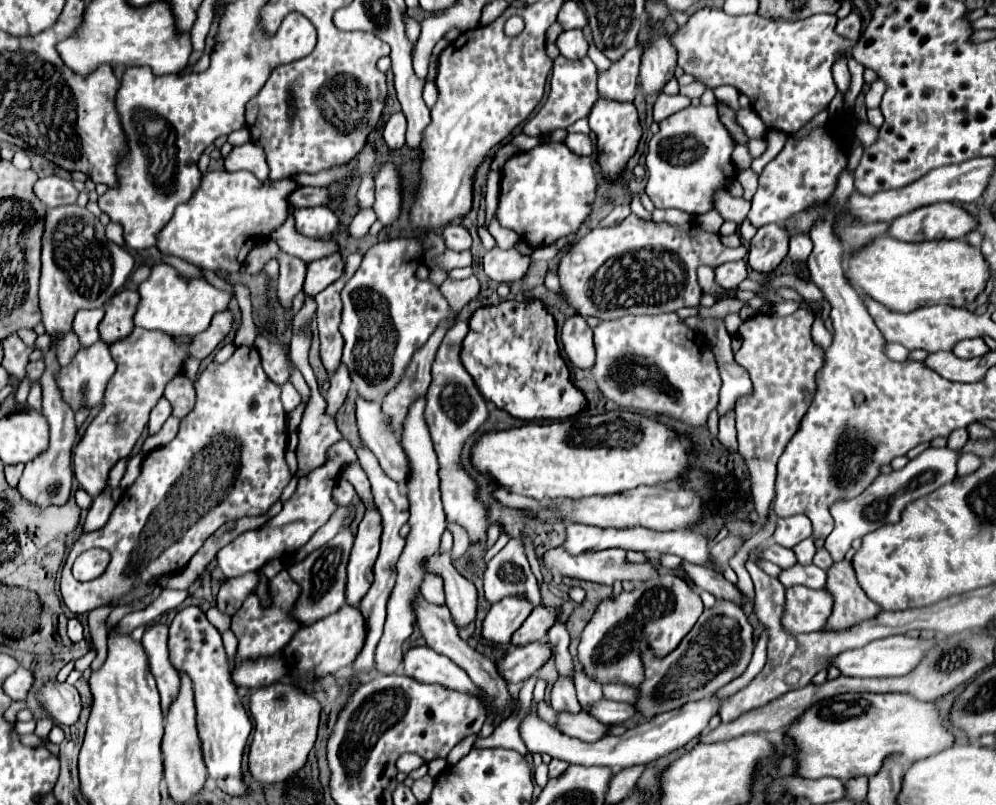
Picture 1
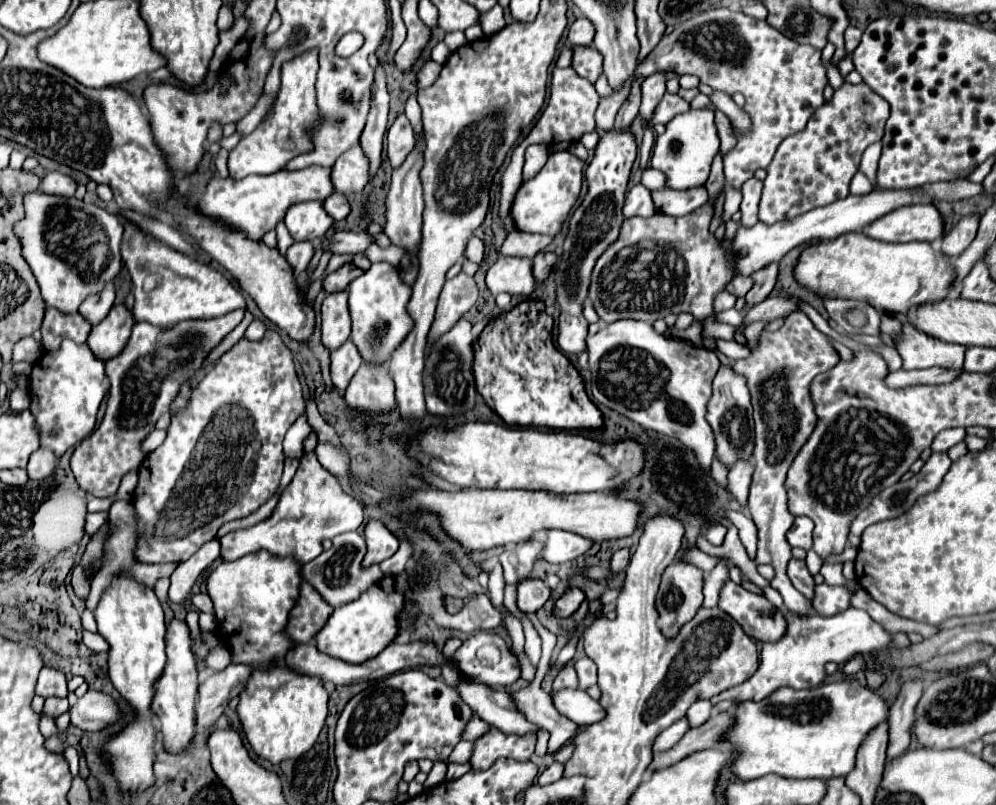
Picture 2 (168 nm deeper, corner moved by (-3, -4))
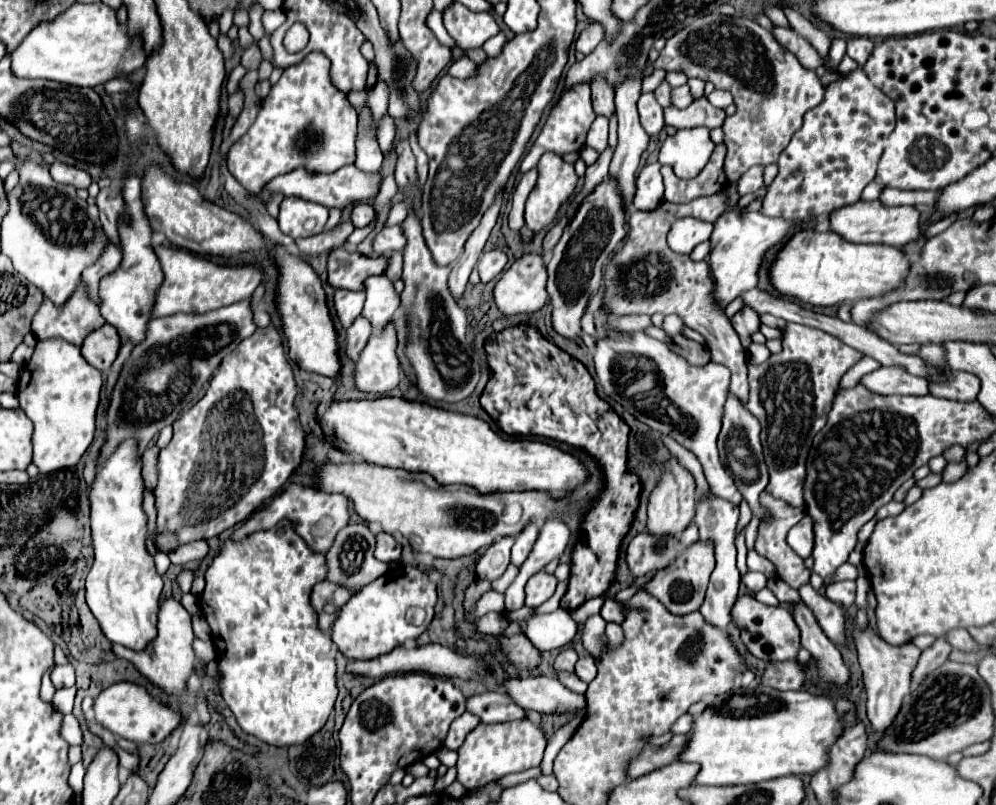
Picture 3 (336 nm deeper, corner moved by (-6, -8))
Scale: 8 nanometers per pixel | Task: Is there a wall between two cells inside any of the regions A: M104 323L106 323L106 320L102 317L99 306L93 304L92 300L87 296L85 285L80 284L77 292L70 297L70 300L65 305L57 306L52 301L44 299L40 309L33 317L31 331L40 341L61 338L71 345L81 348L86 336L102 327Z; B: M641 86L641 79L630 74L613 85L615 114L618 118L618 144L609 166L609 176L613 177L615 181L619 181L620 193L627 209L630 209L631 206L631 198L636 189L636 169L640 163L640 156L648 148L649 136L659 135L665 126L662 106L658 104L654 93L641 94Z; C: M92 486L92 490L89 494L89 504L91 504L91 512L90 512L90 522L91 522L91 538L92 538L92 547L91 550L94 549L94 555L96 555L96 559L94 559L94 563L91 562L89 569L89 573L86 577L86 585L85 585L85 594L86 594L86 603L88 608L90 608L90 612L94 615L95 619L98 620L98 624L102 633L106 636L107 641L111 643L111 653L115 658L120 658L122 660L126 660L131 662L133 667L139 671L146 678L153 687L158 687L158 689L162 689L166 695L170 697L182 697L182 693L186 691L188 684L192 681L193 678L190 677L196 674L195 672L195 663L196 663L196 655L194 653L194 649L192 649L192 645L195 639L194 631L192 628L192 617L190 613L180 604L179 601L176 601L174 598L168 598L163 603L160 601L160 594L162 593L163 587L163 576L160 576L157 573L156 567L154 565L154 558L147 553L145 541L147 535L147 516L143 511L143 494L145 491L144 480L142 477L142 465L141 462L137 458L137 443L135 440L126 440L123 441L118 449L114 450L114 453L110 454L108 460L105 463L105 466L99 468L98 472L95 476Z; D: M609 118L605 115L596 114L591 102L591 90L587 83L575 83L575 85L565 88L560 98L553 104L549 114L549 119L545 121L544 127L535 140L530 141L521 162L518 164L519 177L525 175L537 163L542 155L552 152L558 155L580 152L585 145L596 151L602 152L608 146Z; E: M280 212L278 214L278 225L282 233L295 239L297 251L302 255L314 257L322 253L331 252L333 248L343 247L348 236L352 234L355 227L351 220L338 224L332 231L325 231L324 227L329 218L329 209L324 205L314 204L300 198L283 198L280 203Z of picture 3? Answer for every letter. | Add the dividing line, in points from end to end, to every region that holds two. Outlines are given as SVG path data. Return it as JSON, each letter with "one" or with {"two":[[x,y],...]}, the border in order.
{"A":"one","B":{"two":[[641,94],[637,99],[636,108],[641,127],[649,135]]},"C":{"two":[[161,603],[157,612],[157,635],[146,648],[135,651],[118,643],[111,644]]},"D":{"two":[[597,114],[588,129],[585,144]]},"E":{"two":[[323,229],[317,235],[298,237],[295,240]]}}

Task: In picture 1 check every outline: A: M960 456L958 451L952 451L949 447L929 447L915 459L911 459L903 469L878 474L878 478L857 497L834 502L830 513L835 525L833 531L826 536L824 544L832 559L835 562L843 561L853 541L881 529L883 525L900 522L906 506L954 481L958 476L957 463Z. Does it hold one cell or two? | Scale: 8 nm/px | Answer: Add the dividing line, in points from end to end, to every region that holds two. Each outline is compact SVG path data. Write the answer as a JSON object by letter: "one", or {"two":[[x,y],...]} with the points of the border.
{"A":"one"}

